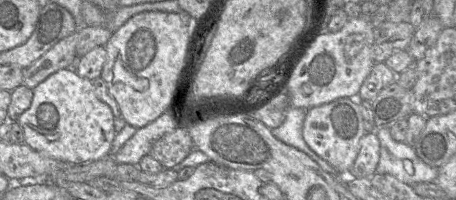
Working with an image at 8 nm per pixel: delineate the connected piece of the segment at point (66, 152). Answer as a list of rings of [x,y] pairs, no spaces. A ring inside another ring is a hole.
[[[74,68],[61,69],[33,89],[30,107],[17,119],[24,132],[24,142],[37,152],[72,164],[100,160],[110,154],[116,132],[111,108],[95,94],[92,81],[79,76]]]

